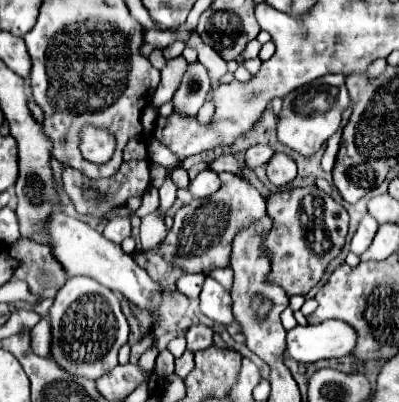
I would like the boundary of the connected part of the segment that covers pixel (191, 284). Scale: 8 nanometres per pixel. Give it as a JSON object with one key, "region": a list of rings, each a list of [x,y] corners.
{"region":[[[187,274],[187,276],[179,278],[177,288],[179,288],[179,292],[181,292],[181,294],[185,294],[187,298],[197,298],[197,296],[199,296],[199,292],[201,292],[203,280],[205,280],[205,276],[203,276],[203,274]]]}

